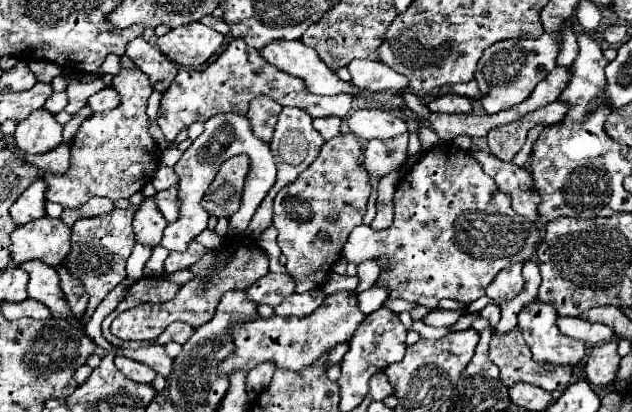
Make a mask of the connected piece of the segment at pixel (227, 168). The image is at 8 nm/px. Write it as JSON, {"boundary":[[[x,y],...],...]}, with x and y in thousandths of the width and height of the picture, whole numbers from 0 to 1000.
{"boundary":[[[386,374],[370,379],[351,398],[342,437],[329,456],[329,471],[323,476],[323,505],[335,524],[361,529],[373,515],[392,413],[396,413],[396,383]]]}

